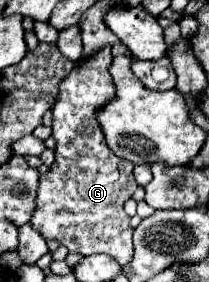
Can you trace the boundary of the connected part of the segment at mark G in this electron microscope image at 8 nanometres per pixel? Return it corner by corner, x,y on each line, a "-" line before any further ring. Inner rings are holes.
105,46
77,60
69,76
59,84
57,102
51,108
51,128
57,142
55,162
39,180
37,208
31,224
45,240
59,240
69,252
83,256
103,252
125,266
133,258
133,228
129,226
129,216
123,212
123,204
137,190
137,182
133,178
133,164
109,152
95,120
97,110
113,98
113,80
109,78
111,60
111,46

